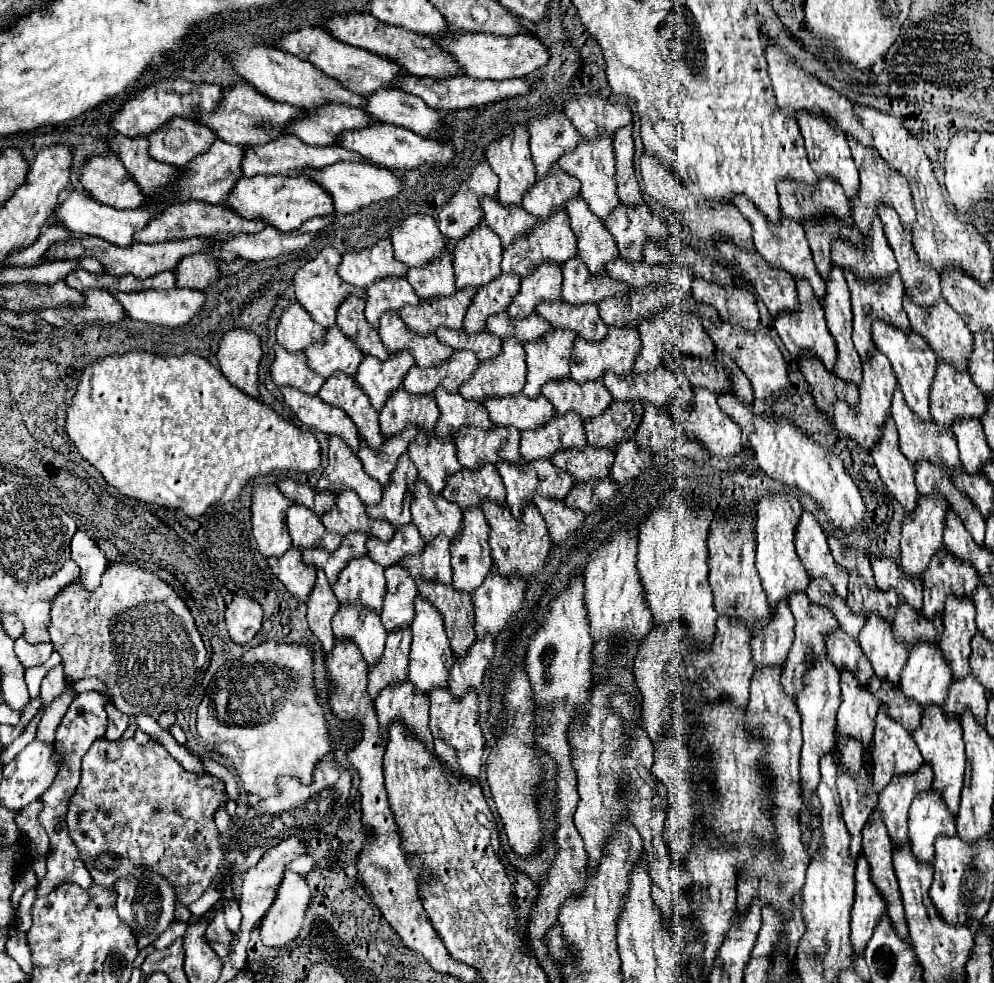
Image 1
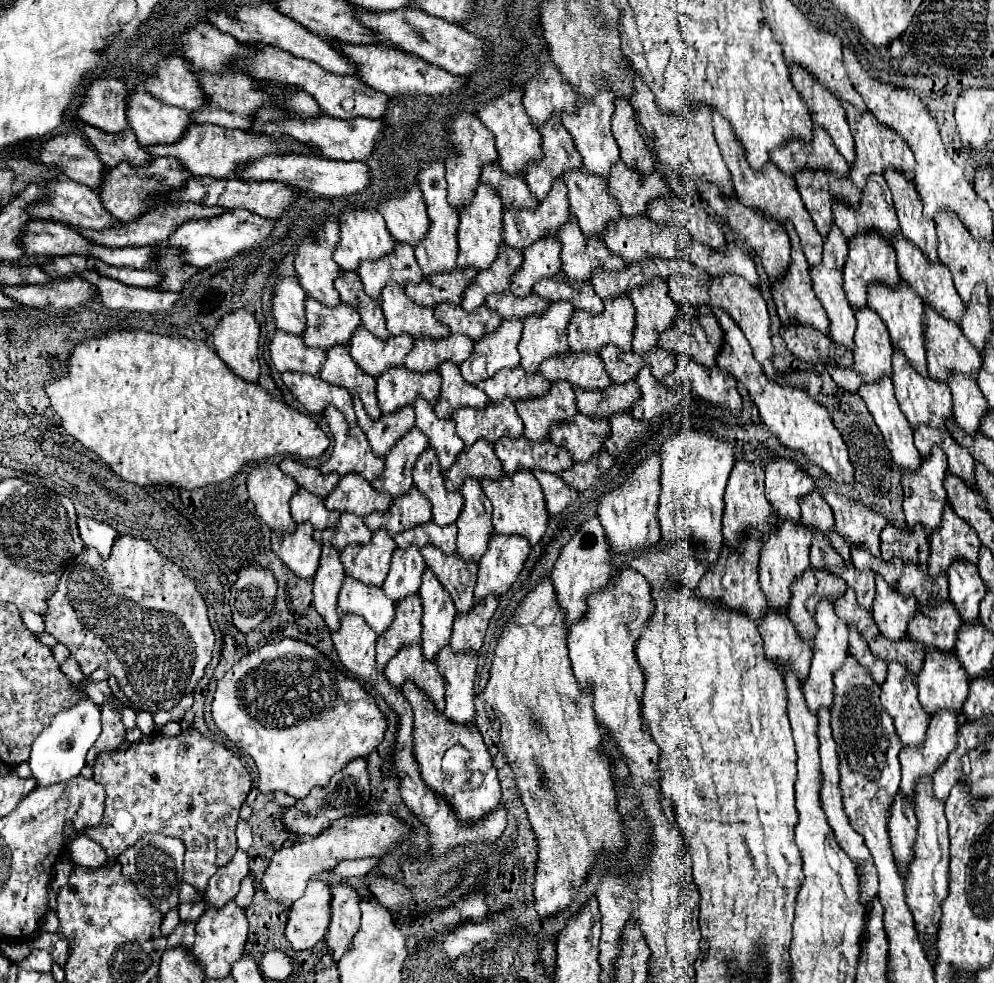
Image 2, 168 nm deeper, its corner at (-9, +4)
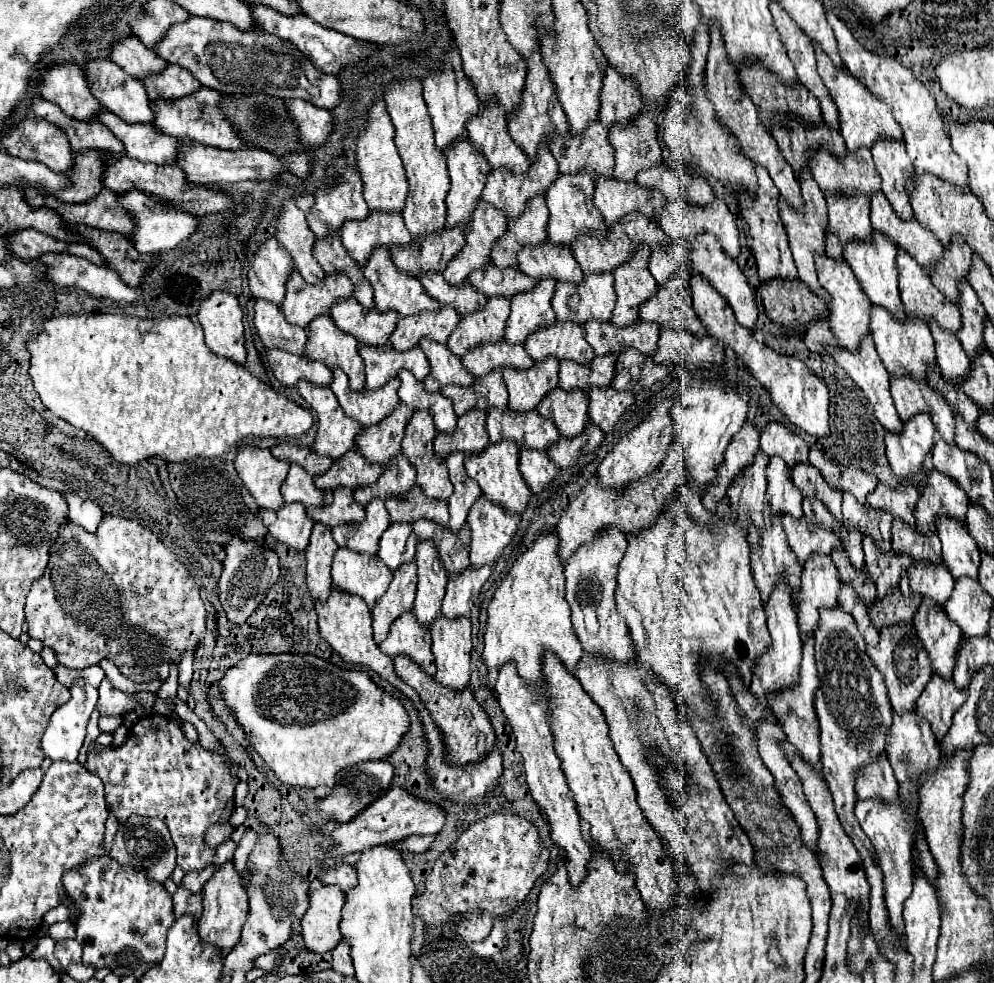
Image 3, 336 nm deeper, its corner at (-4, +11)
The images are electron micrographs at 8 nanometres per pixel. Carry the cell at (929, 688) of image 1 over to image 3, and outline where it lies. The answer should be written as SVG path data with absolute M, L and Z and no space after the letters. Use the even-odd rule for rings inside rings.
M912 564L906 572L908 588L900 588L904 596L920 594L922 598L932 598L938 608L944 608L946 600L954 590L954 580L946 566L930 566L930 564Z

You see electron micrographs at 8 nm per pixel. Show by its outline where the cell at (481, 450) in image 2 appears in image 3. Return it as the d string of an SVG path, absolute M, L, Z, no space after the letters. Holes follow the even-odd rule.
M472 410L466 416L458 418L458 426L456 432L446 436L446 434L436 434L434 438L434 452L438 456L438 460L446 460L450 454L454 452L464 452L466 456L472 454L480 454L484 448L488 446L488 434L486 434L486 412L482 410Z

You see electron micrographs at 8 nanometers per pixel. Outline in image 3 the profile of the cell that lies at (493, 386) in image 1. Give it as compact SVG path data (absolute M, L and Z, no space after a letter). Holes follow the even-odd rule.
M502 296L490 298L486 308L460 320L458 328L450 336L450 342L446 344L448 350L454 356L462 358L476 346L502 342L508 316L510 316L510 300Z

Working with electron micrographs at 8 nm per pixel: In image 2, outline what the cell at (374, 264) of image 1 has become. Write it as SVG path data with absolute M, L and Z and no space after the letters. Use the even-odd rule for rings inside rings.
M345 207L339 215L339 227L341 227L341 239L335 247L333 261L347 269L347 271L357 271L361 259L379 259L381 255L387 255L393 251L393 237L385 227L383 217L375 209L365 209L365 207Z

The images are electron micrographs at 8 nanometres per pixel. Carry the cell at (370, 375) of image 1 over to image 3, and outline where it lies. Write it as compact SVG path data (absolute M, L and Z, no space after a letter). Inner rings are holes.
M354 298L334 304L330 316L340 330L352 334L360 344L370 344L374 348L388 344L398 322L396 312L364 310Z

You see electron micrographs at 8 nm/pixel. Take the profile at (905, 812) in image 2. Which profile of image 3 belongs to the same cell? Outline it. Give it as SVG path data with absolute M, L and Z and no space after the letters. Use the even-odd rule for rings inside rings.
M884 754L880 756L880 760L874 760L862 772L858 772L856 794L858 794L858 800L874 798L886 804L894 804L898 800L898 782Z

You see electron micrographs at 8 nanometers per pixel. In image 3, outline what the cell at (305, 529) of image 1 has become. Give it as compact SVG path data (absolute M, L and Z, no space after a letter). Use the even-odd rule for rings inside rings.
M292 464L290 472L282 484L282 498L286 504L300 502L306 508L310 506L326 506L332 500L332 492L322 492L314 486L310 476L298 466Z

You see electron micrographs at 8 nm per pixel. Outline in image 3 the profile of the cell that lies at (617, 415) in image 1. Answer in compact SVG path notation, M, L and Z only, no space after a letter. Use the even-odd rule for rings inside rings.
M616 354L596 356L594 364L582 366L570 360L560 362L560 388L574 390L574 388L608 388L614 380L614 362Z

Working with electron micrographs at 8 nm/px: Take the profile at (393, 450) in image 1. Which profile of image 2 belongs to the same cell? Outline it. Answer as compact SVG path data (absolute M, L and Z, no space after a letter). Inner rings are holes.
M353 395L353 409L357 415L357 425L365 431L371 443L371 449L379 457L383 457L389 451L389 447L397 443L397 439L401 439L407 431L411 431L411 427L415 427L413 405L405 405L395 413L383 413L377 421L373 421L365 413L361 399Z

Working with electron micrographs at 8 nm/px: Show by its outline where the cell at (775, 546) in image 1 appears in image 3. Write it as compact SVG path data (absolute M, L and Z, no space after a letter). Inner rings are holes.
M770 422L768 428L762 432L760 450L768 458L780 456L786 462L788 470L792 470L800 462L808 464L808 444L776 422Z

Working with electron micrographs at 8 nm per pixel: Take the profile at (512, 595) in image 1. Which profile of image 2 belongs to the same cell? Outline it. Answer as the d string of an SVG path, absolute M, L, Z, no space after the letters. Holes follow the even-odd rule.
M493 533L485 555L479 559L475 599L483 601L487 593L503 595L523 569L529 549L529 541L519 535Z

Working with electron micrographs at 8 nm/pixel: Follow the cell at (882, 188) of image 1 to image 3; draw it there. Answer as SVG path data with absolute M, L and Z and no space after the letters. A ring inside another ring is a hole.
M820 48L816 50L816 60L818 60L818 74L824 80L826 88L830 90L830 96L834 98L834 102L838 106L840 128L842 128L842 136L846 140L848 152L856 152L862 146L872 148L874 142L880 138L886 138L886 140L904 138L900 124L892 116L892 110L880 98L872 96L858 80L852 78L852 74L846 68L836 68Z

